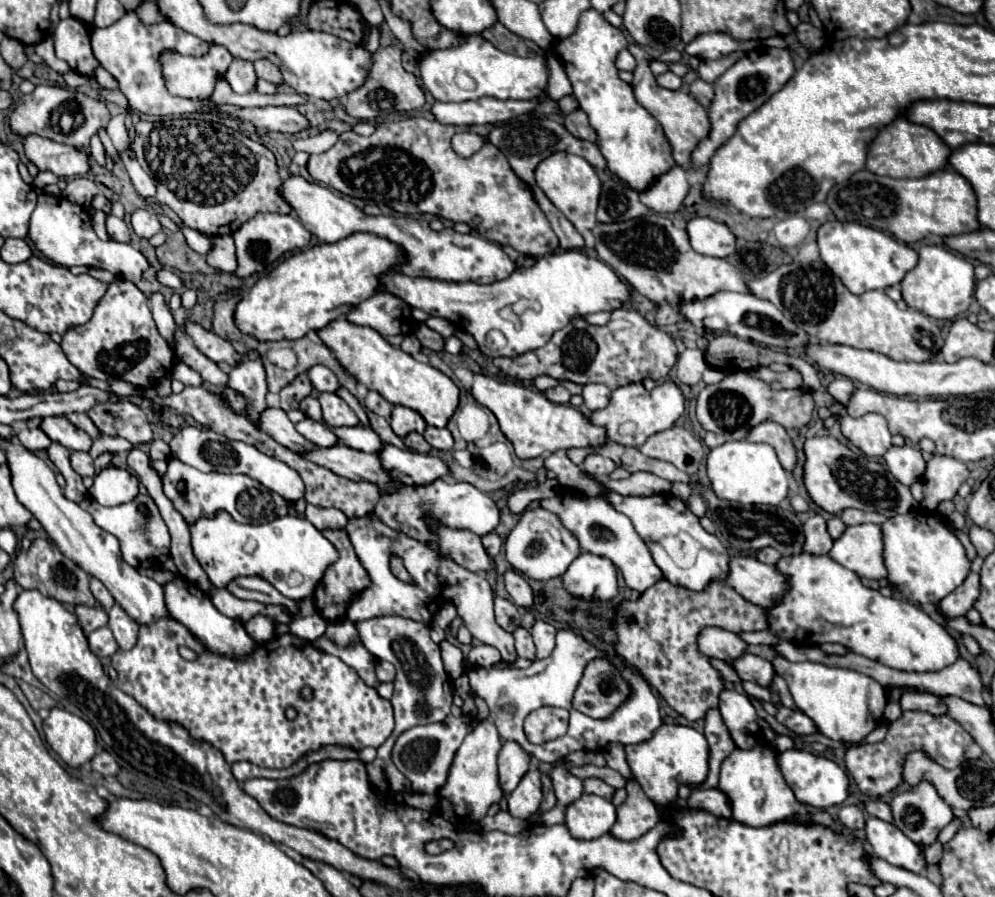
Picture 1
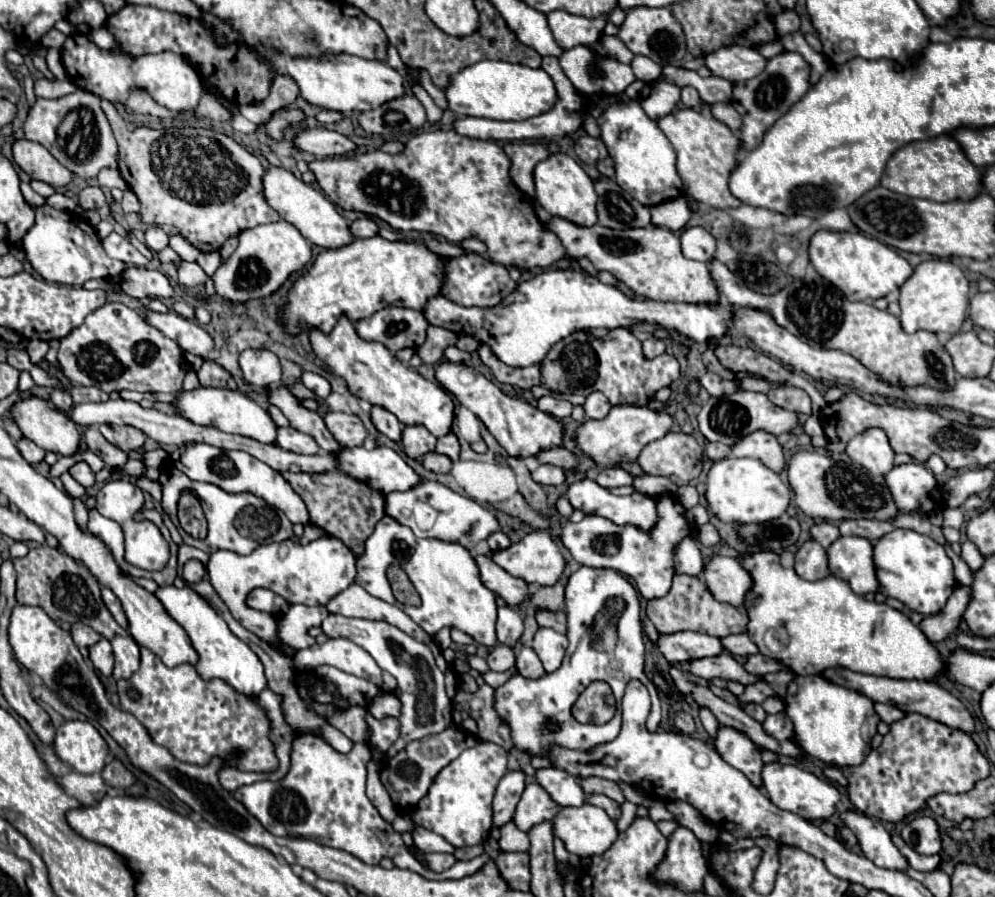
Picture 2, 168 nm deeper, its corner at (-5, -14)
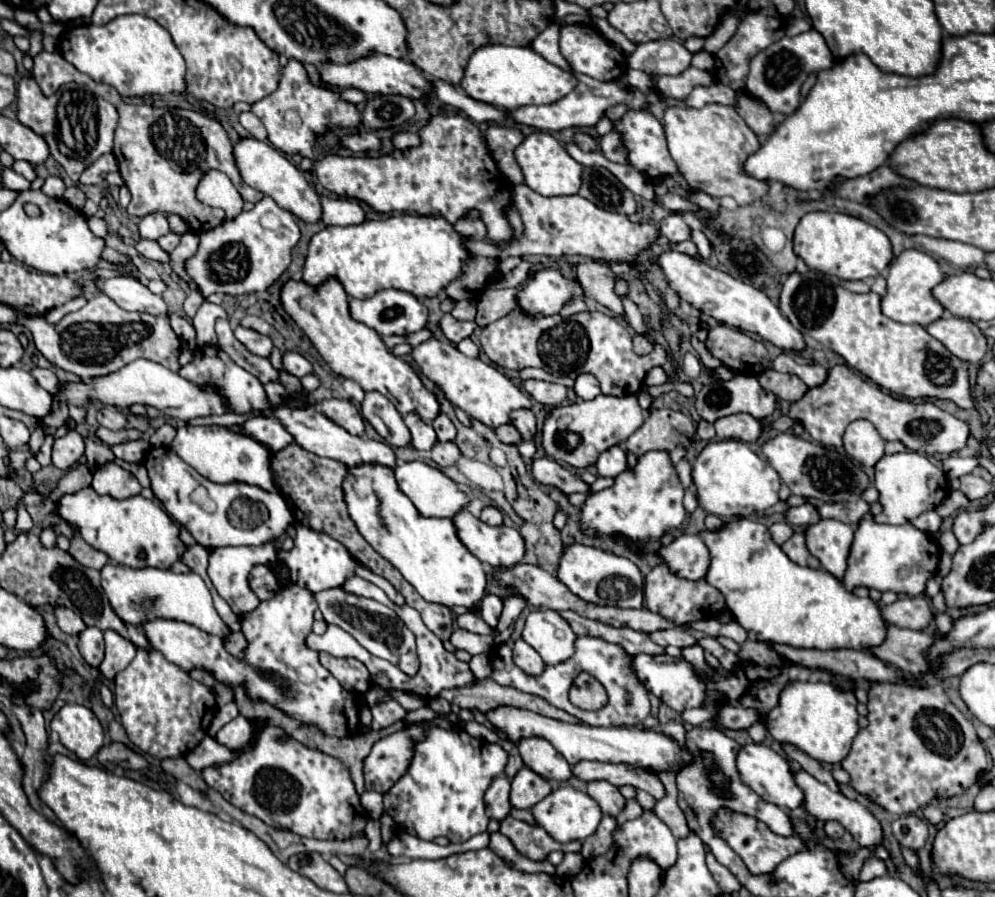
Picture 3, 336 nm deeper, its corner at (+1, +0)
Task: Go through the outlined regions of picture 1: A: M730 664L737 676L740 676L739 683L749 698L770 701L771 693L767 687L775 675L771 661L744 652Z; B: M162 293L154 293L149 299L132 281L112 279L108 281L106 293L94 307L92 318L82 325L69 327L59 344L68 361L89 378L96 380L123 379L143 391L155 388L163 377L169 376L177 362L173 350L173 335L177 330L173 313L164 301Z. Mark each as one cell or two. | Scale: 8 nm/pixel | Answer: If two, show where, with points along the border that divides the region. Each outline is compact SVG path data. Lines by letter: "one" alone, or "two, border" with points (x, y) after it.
A: two, border (741, 680), (750, 680), (766, 688)
B: two, border (149, 299), (148, 306), (152, 313), (155, 327), (172, 346)

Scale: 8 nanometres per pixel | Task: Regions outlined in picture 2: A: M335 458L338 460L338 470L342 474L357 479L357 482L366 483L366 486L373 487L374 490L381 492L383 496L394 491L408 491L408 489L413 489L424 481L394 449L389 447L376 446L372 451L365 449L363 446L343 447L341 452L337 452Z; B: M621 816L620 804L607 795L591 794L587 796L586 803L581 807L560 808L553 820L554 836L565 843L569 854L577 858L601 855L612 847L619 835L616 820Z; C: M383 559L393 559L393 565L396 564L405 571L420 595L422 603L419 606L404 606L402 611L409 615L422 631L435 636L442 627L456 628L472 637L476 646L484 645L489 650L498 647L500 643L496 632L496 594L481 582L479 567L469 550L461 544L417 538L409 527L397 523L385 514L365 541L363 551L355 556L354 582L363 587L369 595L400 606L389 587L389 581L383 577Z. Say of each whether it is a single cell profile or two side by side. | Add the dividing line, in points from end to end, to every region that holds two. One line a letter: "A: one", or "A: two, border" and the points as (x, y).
A: one
B: two, border (586, 803), (599, 806), (615, 820)
C: one

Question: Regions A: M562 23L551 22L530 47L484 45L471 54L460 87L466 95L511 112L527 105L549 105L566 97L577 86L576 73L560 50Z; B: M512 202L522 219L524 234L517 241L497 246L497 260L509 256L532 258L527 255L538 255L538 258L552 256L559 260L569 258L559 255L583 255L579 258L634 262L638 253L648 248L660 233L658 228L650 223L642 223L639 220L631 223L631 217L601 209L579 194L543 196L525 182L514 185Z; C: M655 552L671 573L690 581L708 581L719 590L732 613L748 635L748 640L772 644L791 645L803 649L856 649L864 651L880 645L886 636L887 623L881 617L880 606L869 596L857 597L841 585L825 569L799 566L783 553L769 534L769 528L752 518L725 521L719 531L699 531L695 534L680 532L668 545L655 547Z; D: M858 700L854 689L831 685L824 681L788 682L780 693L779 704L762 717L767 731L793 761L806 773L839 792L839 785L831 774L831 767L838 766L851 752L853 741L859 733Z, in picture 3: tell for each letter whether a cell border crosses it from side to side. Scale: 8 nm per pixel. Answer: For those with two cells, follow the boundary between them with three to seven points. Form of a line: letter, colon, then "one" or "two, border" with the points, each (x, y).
A: two, border (530, 45), (550, 62), (560, 68), (570, 70)
B: one
C: two, border (696, 535), (708, 551), (709, 560), (704, 579)
D: two, border (781, 744), (790, 743), (807, 755), (830, 767)

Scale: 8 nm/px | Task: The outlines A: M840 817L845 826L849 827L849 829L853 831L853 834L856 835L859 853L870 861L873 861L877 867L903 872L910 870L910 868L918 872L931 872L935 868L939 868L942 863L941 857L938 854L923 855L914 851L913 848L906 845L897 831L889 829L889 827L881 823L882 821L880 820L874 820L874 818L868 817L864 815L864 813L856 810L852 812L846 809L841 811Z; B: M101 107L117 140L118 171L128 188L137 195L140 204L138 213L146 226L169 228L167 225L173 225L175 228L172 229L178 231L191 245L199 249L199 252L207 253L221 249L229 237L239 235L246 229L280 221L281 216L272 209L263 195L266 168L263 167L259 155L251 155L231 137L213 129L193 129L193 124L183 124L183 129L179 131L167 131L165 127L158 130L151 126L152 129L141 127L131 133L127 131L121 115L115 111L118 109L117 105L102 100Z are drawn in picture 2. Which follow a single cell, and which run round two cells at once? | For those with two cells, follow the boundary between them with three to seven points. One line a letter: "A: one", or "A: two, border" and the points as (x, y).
A: two, border (891, 830), (889, 834), (892, 843), (904, 856), (910, 867)
B: one

